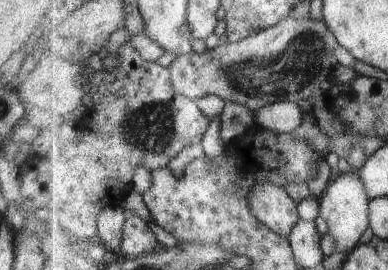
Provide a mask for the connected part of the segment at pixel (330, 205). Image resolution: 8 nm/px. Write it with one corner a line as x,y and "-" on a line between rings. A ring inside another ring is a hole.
352,169
350,173
342,173
341,176
333,180
328,188
328,192
320,200
321,216
329,225
329,232
336,242
336,249
344,253
352,253
360,245
360,240
364,232
371,227
370,205
372,198
368,194
368,186
364,184
361,170

